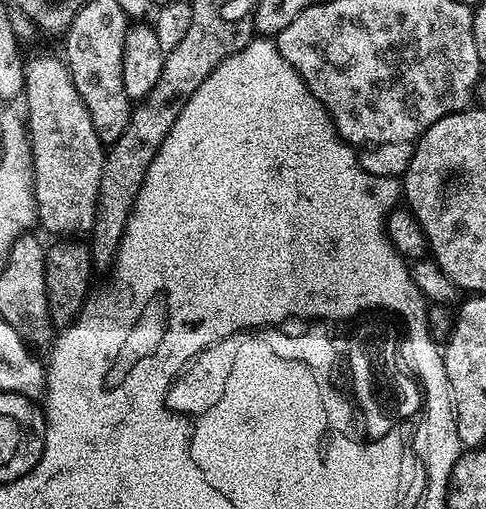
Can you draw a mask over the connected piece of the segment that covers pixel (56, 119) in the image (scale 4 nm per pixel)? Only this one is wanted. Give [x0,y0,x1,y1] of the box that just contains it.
[25,56,105,234]

